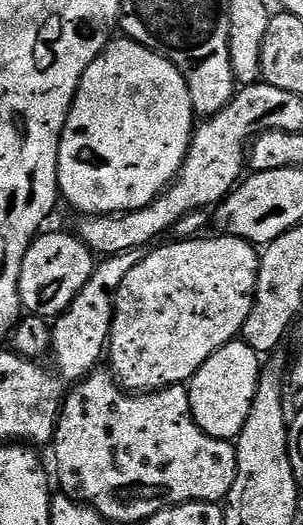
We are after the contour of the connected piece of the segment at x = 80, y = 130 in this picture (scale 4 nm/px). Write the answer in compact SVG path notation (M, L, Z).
M115 38L103 49L103 53L90 64L81 78L79 88L75 92L75 101L71 103L71 109L67 115L67 121L63 127L63 134L59 137L59 195L64 201L68 200L73 207L83 216L114 216L120 212L136 212L153 203L175 179L177 173L187 157L187 151L191 145L191 134L197 127L197 117L193 110L193 102L189 98L189 86L173 66L161 54L141 46L135 40Z

